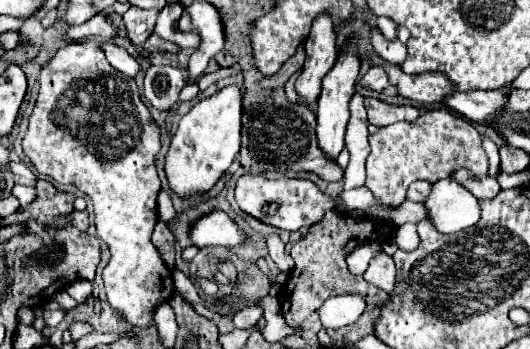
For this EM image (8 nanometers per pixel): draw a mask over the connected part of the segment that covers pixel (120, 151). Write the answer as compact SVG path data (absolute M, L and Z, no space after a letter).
M96 41L70 43L62 47L46 67L40 71L40 93L30 115L30 127L24 135L22 147L34 169L52 177L58 183L72 183L82 193L92 197L96 235L110 247L110 263L104 267L104 287L110 307L132 329L146 329L152 325L156 307L164 303L164 293L174 291L172 273L168 271L160 251L150 241L158 223L156 199L162 189L156 173L156 155L160 151L160 131L138 95L136 81L120 71L112 73L104 51Z

